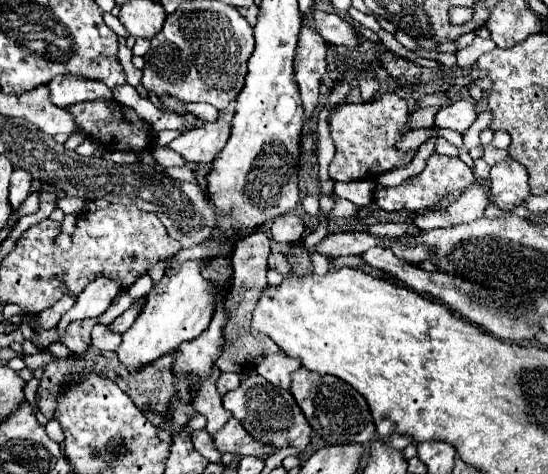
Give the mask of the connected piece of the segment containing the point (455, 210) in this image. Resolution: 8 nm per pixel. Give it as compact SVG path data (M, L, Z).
M470 186L452 204L414 214L412 218L420 230L452 228L452 226L458 226L458 224L484 216L484 208L486 208L486 194L484 194L482 186Z

